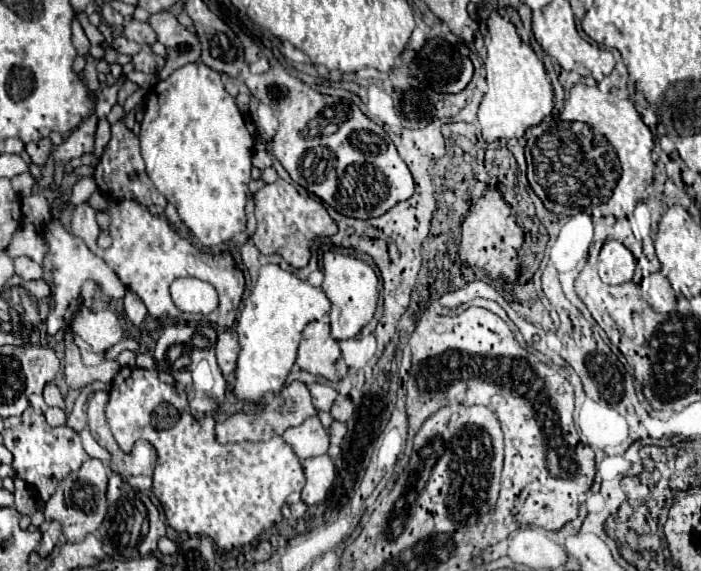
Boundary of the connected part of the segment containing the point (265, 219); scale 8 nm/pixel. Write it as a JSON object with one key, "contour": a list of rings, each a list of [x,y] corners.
{"contour":[[[277,180],[273,184],[265,184],[255,194],[255,246],[265,254],[279,252],[287,264],[293,268],[303,268],[311,258],[311,244],[317,238],[329,238],[337,234],[337,224],[327,214],[321,200],[315,196],[303,196],[299,190],[285,180]]]}

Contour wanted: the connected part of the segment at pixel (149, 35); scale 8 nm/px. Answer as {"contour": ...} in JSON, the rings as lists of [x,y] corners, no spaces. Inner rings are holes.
{"contour":[[[131,20],[129,24],[125,24],[125,36],[137,44],[157,42],[157,34],[153,32],[153,28],[147,22],[139,22],[139,20]]]}

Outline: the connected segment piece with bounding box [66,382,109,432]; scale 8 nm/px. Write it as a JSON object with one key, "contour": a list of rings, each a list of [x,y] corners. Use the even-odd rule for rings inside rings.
{"contour":[[[95,382],[95,384],[91,384],[91,386],[83,388],[83,390],[81,390],[81,394],[79,394],[79,398],[75,400],[73,410],[66,419],[66,424],[75,431],[81,432],[81,430],[88,427],[86,414],[88,395],[93,394],[93,392],[97,392],[97,390],[109,390],[109,386],[107,386],[107,384],[103,384],[103,382]]]}

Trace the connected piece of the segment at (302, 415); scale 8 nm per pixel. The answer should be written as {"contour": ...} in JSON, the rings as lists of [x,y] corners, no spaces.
{"contour":[[[291,382],[279,394],[275,394],[271,398],[271,402],[267,406],[263,406],[263,410],[259,410],[255,414],[237,412],[237,414],[229,416],[225,422],[217,424],[215,430],[217,430],[219,442],[241,442],[241,440],[263,442],[263,440],[269,440],[273,436],[283,434],[291,426],[299,426],[303,420],[307,420],[311,416],[317,416],[317,410],[311,402],[311,394],[309,394],[307,386],[303,382]]]}

